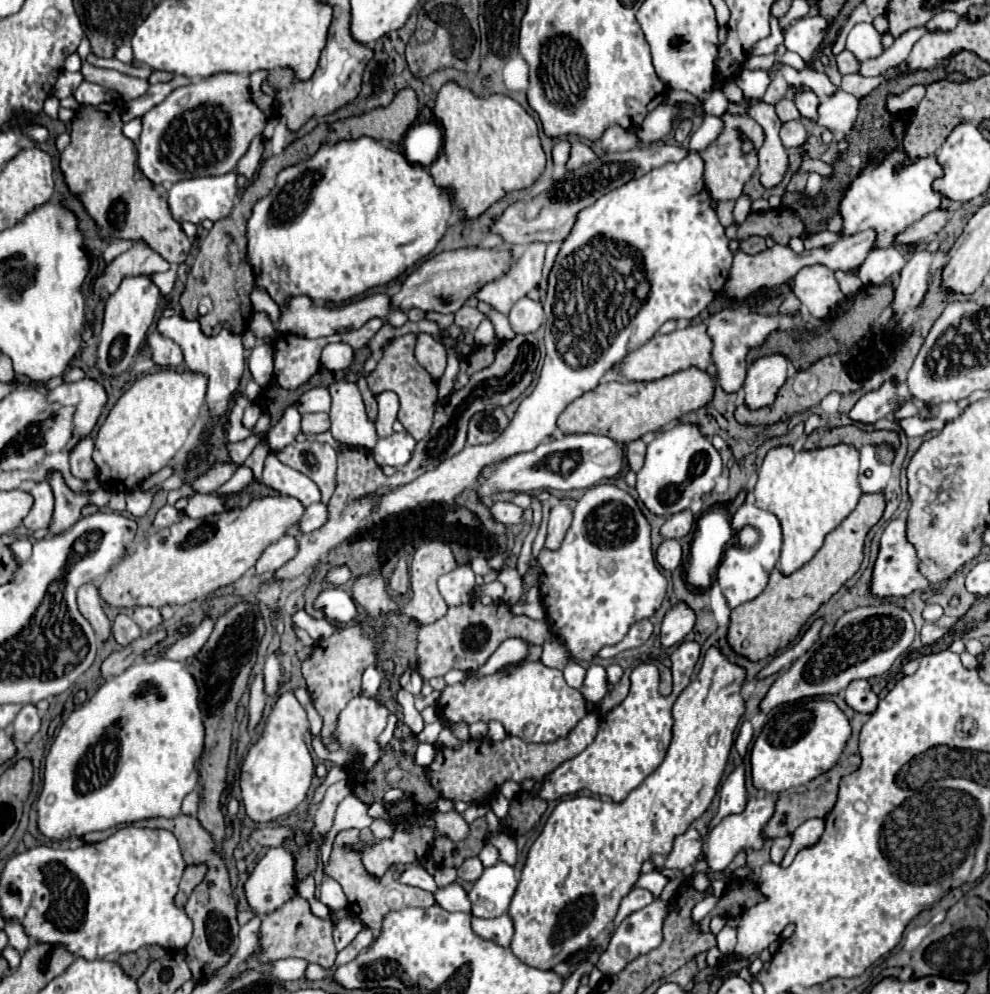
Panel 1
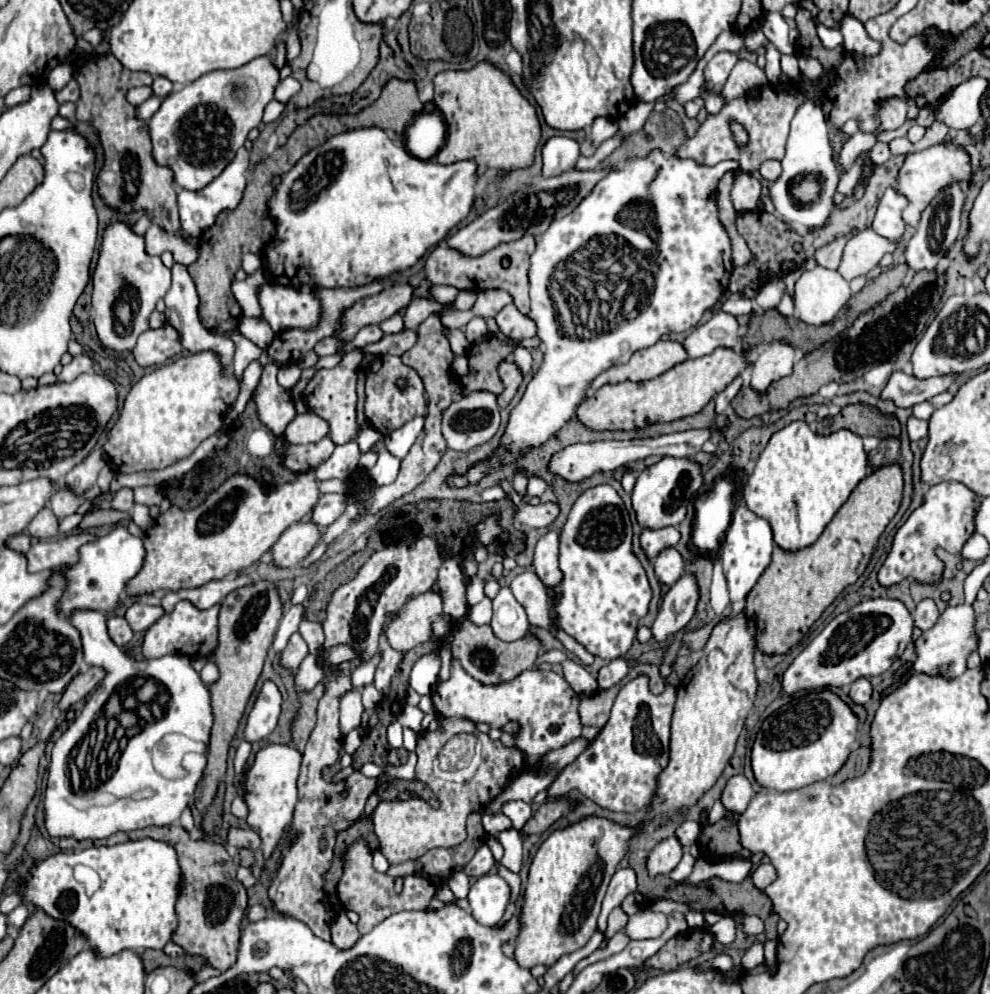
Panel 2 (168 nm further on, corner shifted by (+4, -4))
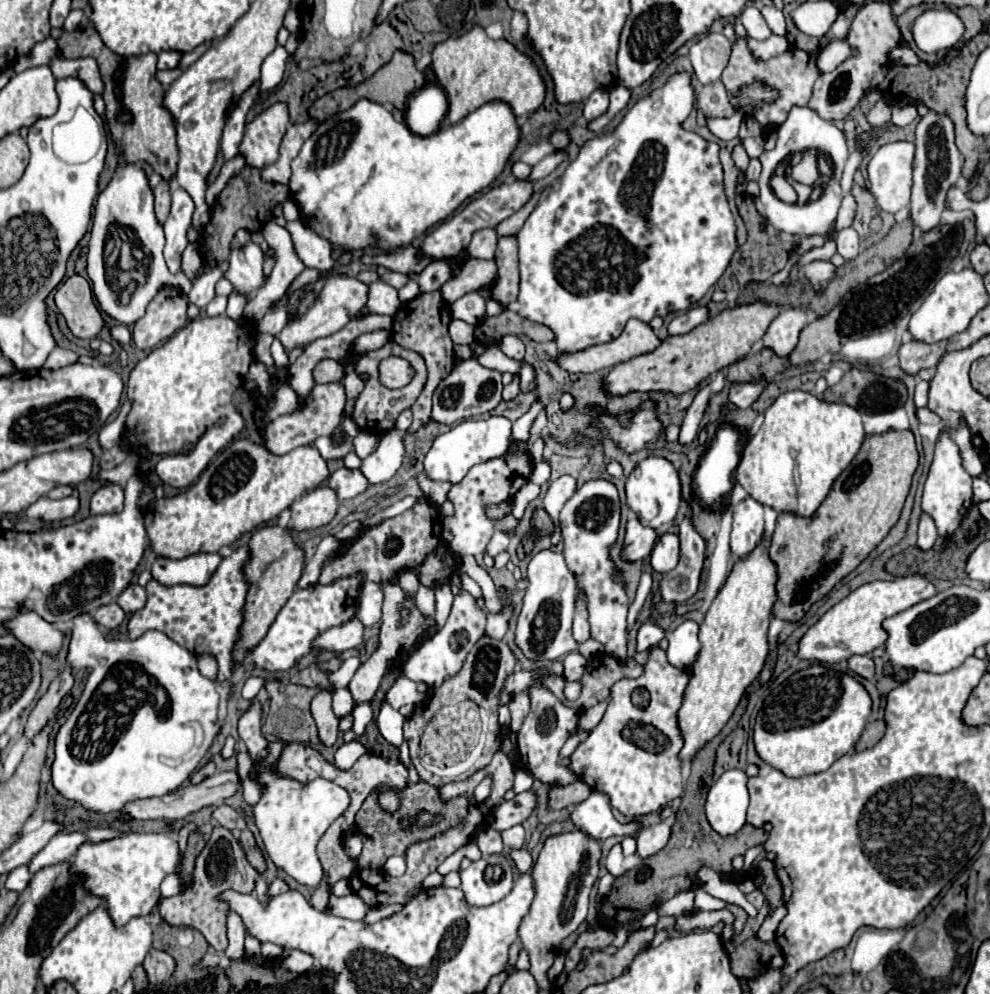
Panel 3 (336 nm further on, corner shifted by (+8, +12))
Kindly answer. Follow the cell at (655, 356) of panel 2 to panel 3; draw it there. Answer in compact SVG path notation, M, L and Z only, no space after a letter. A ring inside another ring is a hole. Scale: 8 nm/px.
M629 320L619 338L607 344L595 344L579 352L557 354L551 360L567 372L599 372L613 368L621 362L627 362L635 356L651 352L657 348L659 338L655 332L641 320Z

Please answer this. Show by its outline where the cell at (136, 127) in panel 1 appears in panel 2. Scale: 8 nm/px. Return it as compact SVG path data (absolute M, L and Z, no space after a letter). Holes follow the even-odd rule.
M149 98L149 100L145 100L143 104L139 104L139 106L137 106L137 114L135 114L135 116L137 116L139 120L147 122L147 120L157 112L157 108L159 108L161 100L163 100L163 98Z

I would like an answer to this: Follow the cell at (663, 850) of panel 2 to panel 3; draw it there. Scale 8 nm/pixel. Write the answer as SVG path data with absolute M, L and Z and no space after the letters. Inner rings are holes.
M659 822L655 826L643 828L637 834L637 854L641 858L649 858L653 854L657 854L661 848L665 848L667 840L671 834L671 824L669 822Z

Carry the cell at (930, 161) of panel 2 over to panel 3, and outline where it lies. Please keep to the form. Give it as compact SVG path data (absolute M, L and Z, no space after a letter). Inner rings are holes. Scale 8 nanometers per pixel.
M893 142L885 144L877 150L877 154L871 156L867 164L867 178L869 178L869 192L873 194L877 206L883 212L897 214L899 210L909 206L909 194L911 194L911 184L913 184L913 172L911 172L911 162L913 162L913 142Z

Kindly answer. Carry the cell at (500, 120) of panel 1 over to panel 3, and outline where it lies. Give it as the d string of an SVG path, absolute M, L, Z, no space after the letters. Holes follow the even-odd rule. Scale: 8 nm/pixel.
M473 26L467 34L437 44L433 50L433 70L449 98L447 118L453 124L495 98L511 104L515 116L537 110L545 100L545 82L533 60L505 38L491 40L483 26Z

